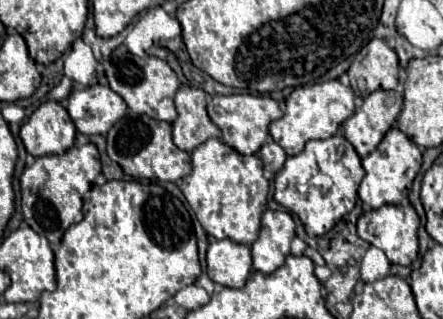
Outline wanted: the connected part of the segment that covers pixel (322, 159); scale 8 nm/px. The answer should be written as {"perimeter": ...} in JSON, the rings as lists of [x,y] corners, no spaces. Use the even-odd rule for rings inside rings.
{"perimeter":[[[337,134],[327,140],[309,140],[305,144],[303,152],[297,156],[289,156],[283,170],[275,176],[275,200],[301,218],[309,236],[323,236],[349,210],[353,210],[353,206],[357,202],[357,188],[359,188],[363,176],[365,176],[365,170],[361,166],[361,158],[343,134]],[[337,146],[345,148],[343,156],[337,154]],[[319,172],[331,176],[331,182],[333,182],[331,188],[323,190],[319,186],[309,186],[307,192],[299,192],[299,188],[305,186]]]}

